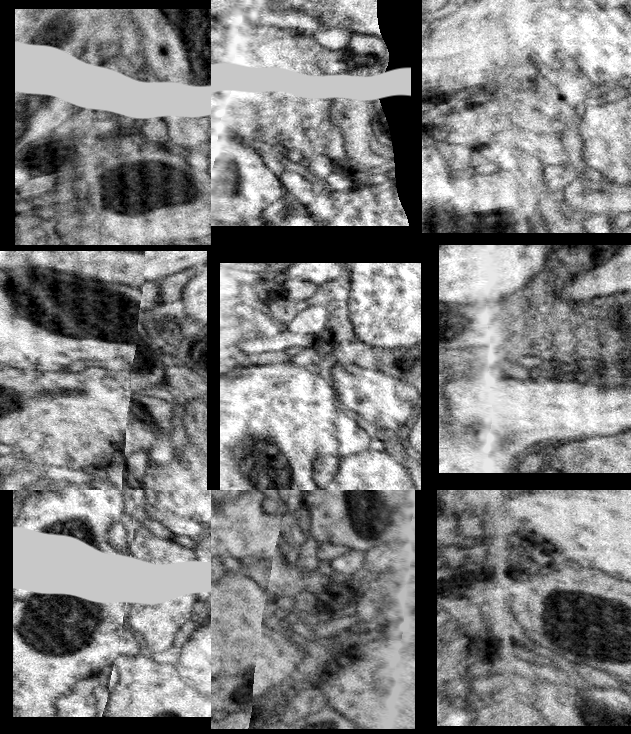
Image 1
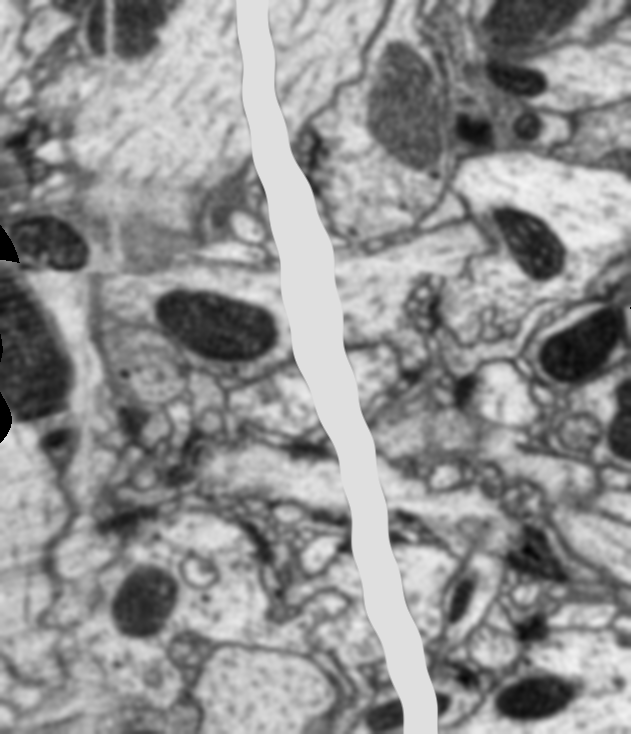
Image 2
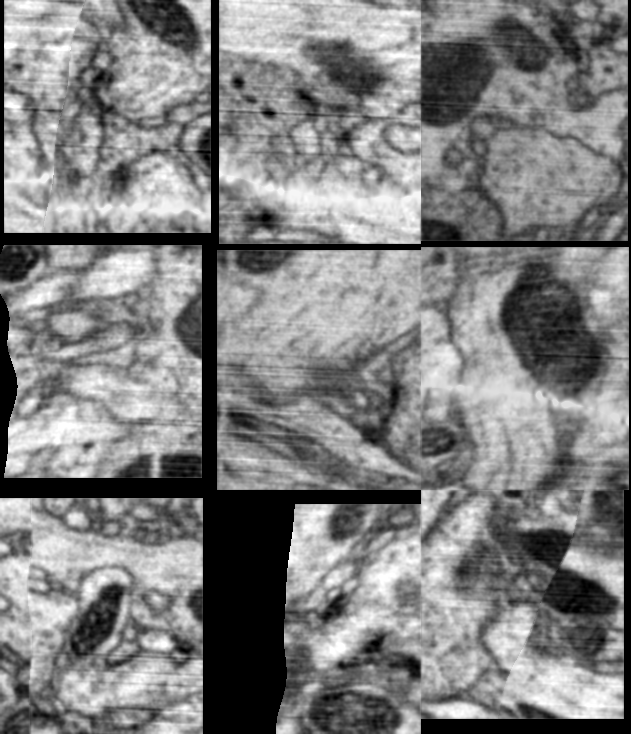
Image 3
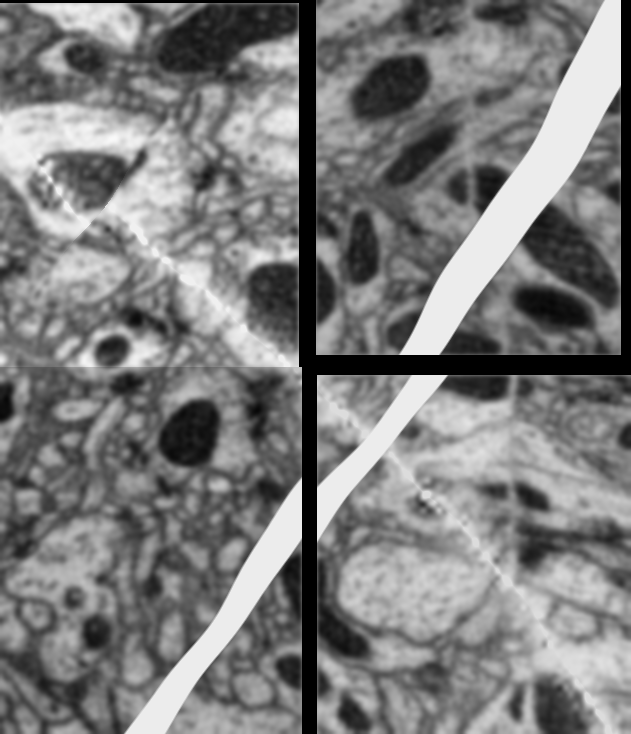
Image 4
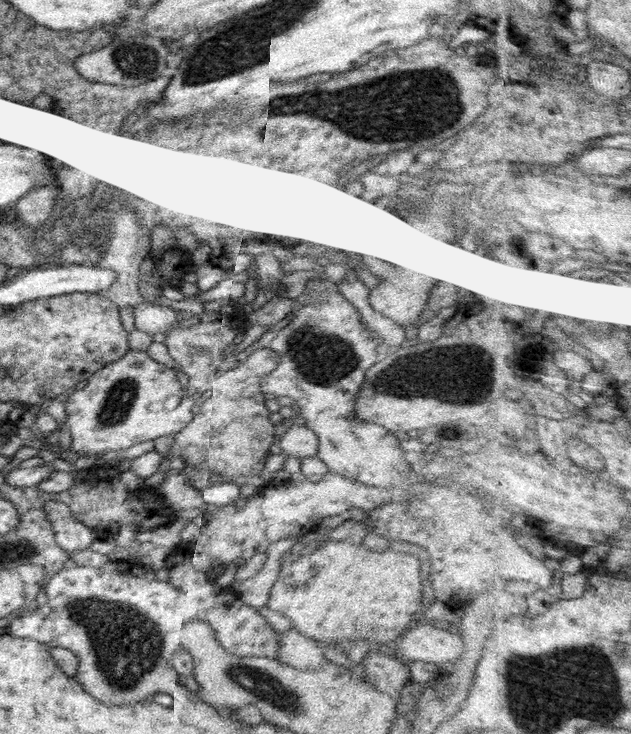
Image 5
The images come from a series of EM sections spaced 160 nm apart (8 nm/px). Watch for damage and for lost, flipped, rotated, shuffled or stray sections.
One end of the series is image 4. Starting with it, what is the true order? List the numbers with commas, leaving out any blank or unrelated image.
4, 1, 5, 3, 2

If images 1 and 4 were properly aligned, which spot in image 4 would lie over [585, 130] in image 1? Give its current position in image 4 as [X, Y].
[453, 587]

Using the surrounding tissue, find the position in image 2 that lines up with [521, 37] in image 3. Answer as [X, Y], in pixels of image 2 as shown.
[219, 546]

